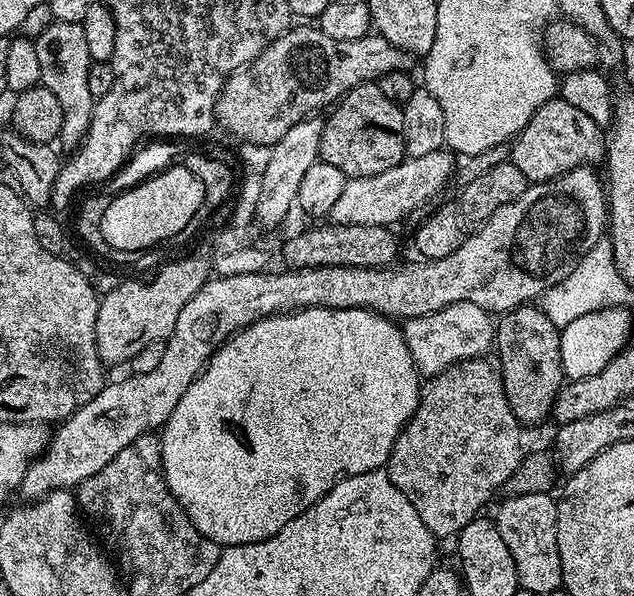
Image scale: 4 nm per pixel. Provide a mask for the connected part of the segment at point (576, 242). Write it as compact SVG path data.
M581 165L578 169L568 169L563 175L554 177L552 181L539 181L530 184L523 191L523 195L519 195L519 199L515 199L515 203L507 203L507 207L499 207L499 211L495 211L495 215L491 215L491 219L487 219L481 225L476 226L472 230L473 234L466 236L462 240L461 246L457 248L451 255L447 255L438 261L427 261L424 259L416 259L417 261L409 261L406 265L401 263L394 264L392 267L386 268L365 268L363 266L315 266L313 268L286 268L286 273L269 273L270 271L262 271L260 273L248 273L247 275L227 275L226 277L214 276L212 279L206 281L205 285L198 293L193 295L187 301L187 307L183 307L183 311L179 311L179 319L175 319L175 331L171 331L171 335L165 342L165 350L163 351L163 363L159 363L159 367L155 367L155 371L147 371L147 375L128 375L122 381L110 380L99 391L99 395L95 395L95 399L91 399L83 407L79 407L66 417L64 422L56 426L55 432L50 438L49 444L46 445L44 453L29 466L27 475L21 480L21 487L19 490L20 496L26 502L37 500L39 497L45 497L48 493L53 493L57 489L72 490L74 487L81 485L83 479L87 479L91 475L95 475L95 471L103 471L103 467L107 467L107 463L111 463L111 459L115 459L115 455L119 455L119 451L123 451L123 447L127 447L127 443L131 443L135 439L139 439L139 435L144 433L151 433L160 430L164 426L166 419L171 415L171 411L175 411L175 403L179 403L179 399L183 399L183 395L187 395L187 387L191 387L193 380L198 377L203 370L209 358L217 352L217 349L229 340L233 334L246 329L251 323L255 323L264 317L275 317L278 315L288 315L297 312L299 309L371 309L374 313L382 313L385 317L390 319L408 319L411 317L418 317L419 315L431 315L435 311L439 311L443 307L447 307L451 303L475 303L479 307L483 307L490 314L500 315L507 313L514 309L516 305L524 305L526 303L533 303L547 292L551 286L558 285L560 281L565 281L567 275L571 275L573 266L581 260L581 256L598 241L602 240L603 234L607 229L607 189L599 178L593 174L594 170L587 165Z

